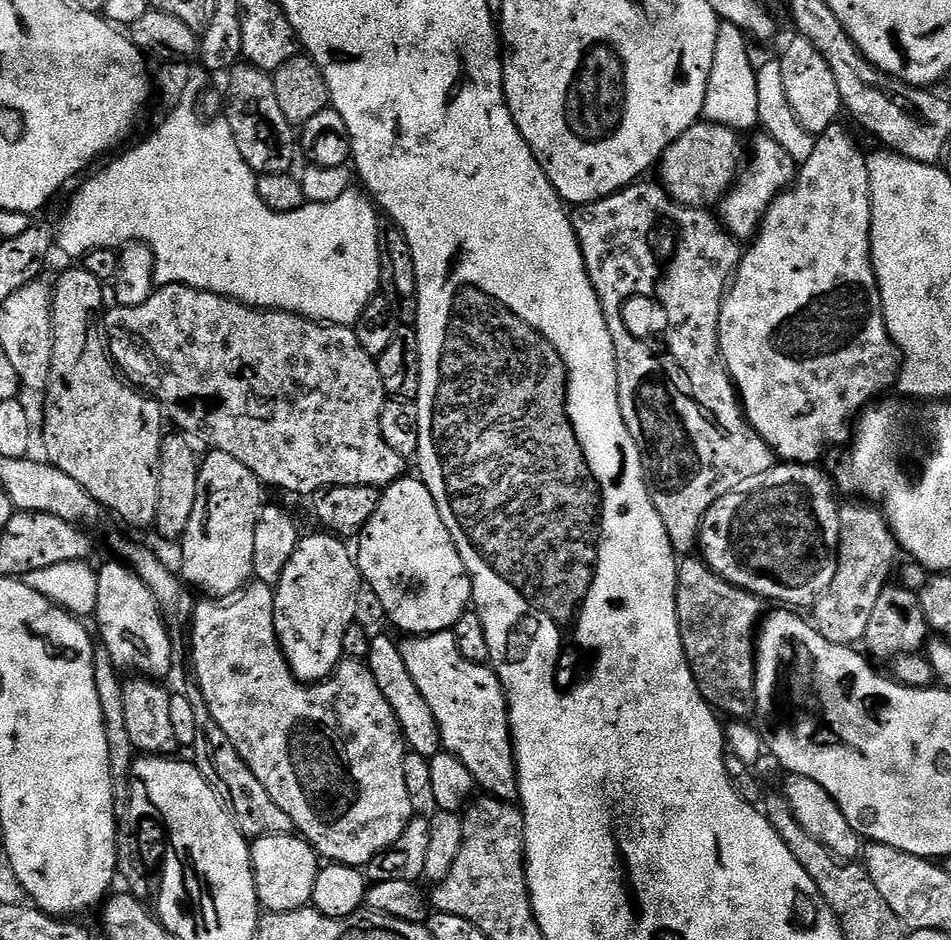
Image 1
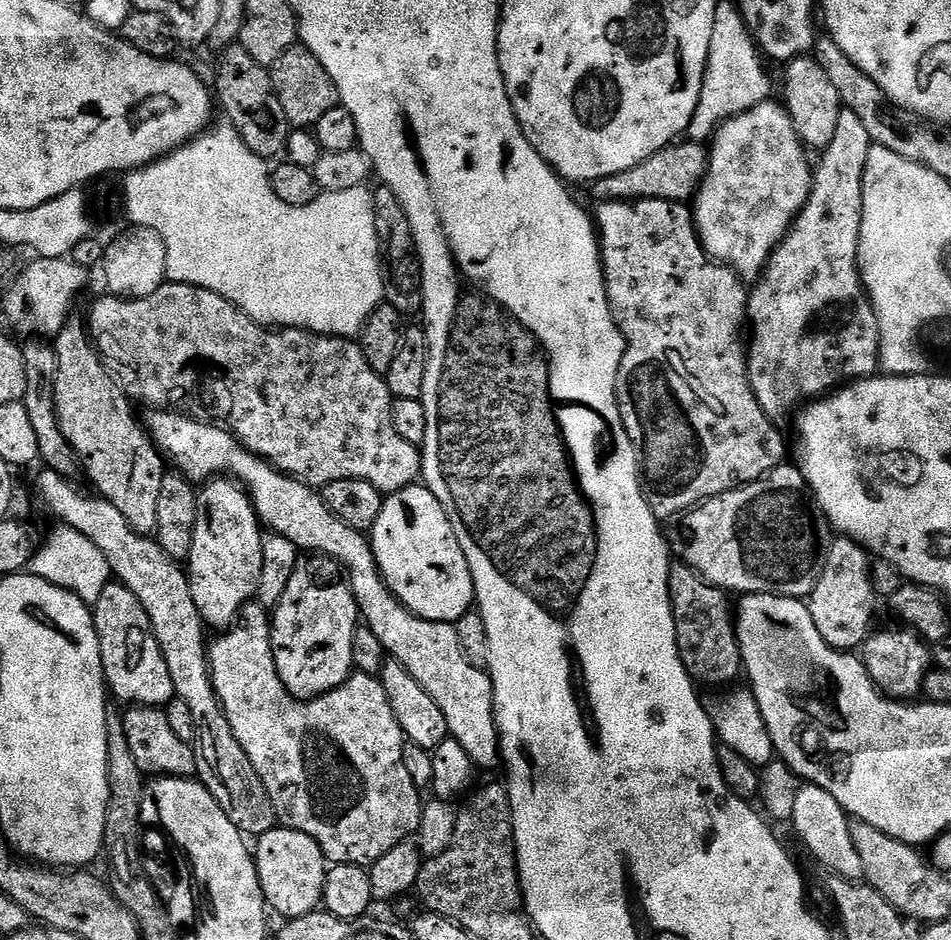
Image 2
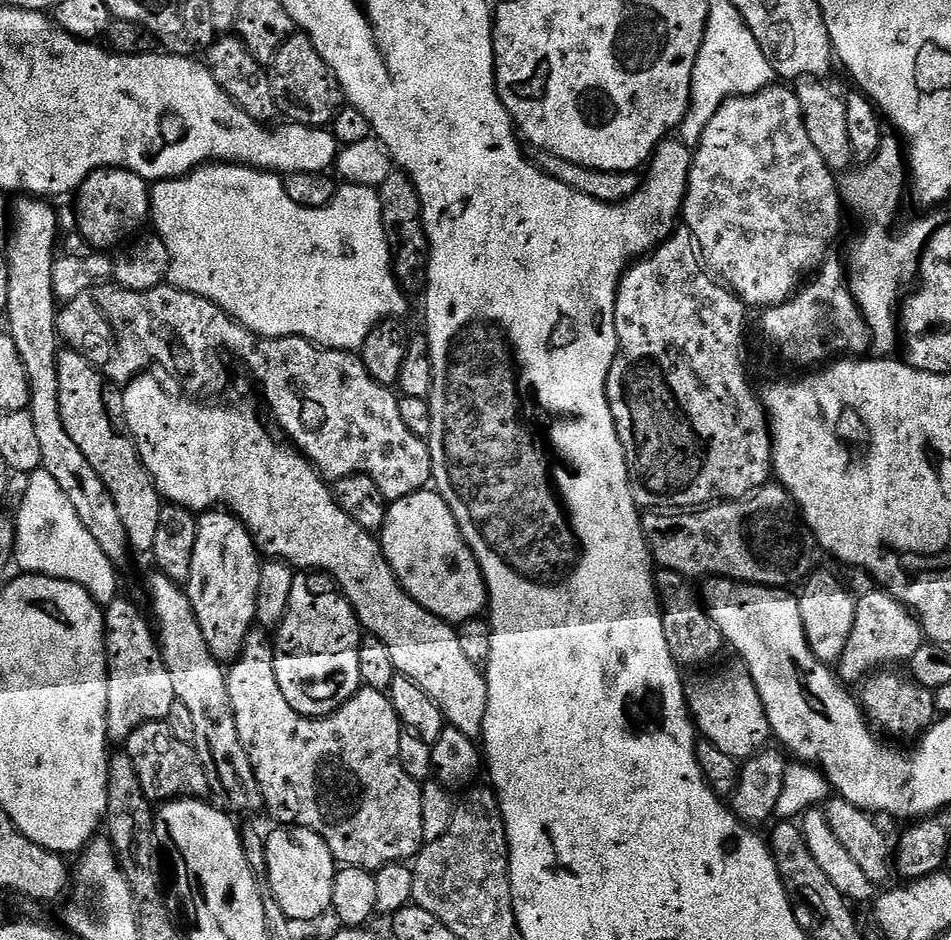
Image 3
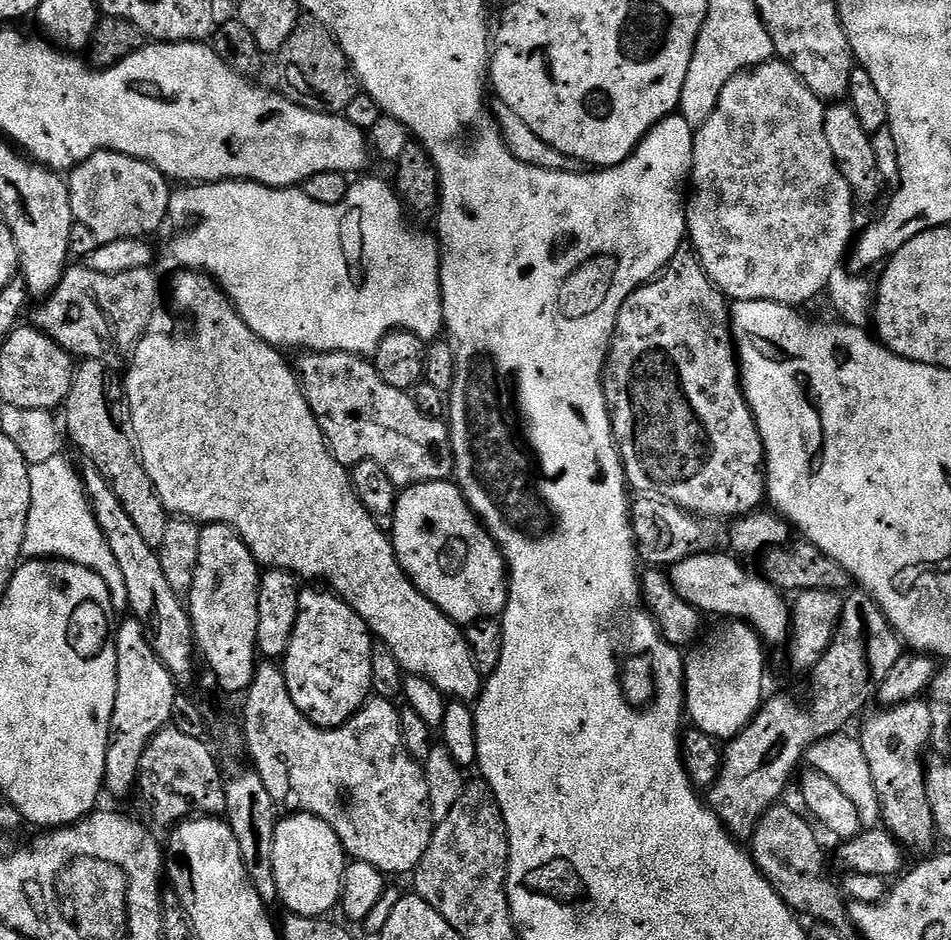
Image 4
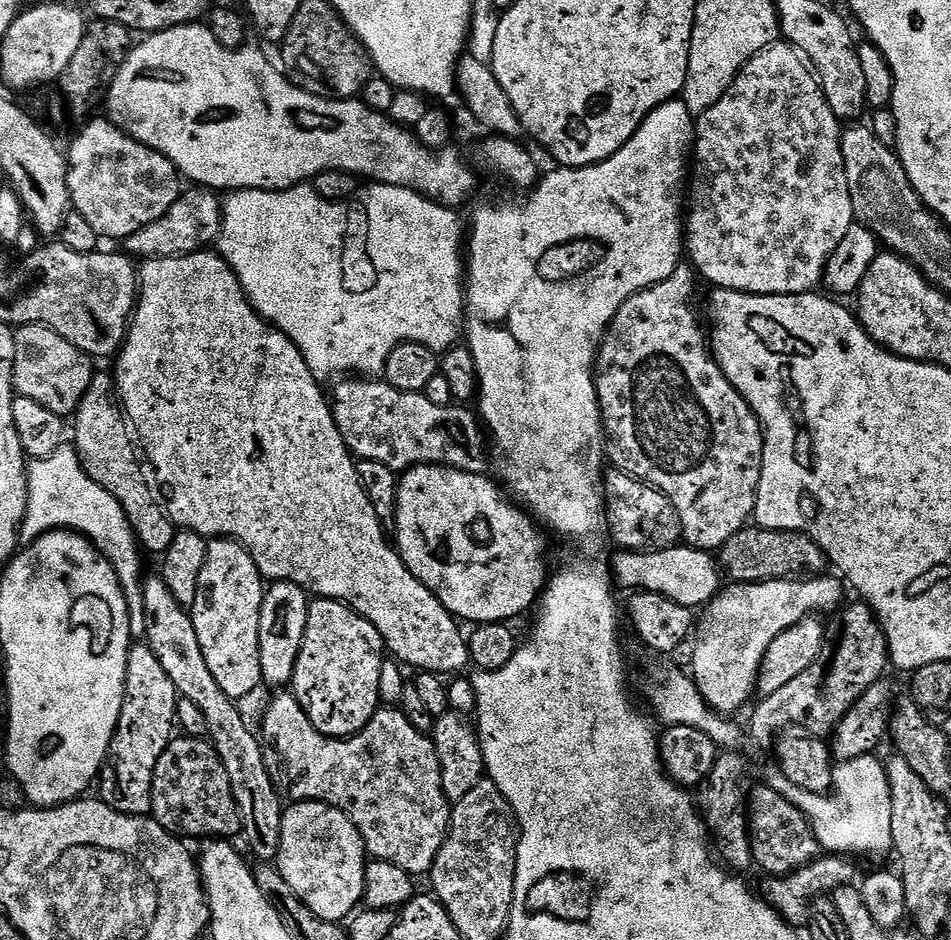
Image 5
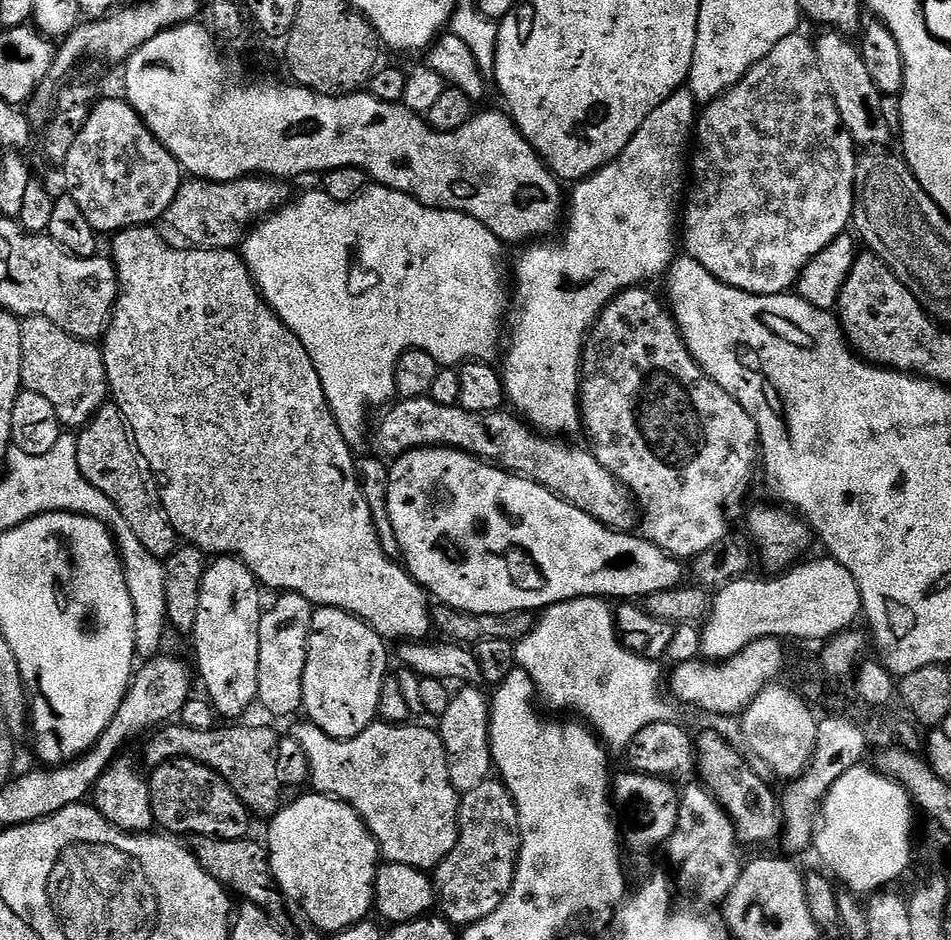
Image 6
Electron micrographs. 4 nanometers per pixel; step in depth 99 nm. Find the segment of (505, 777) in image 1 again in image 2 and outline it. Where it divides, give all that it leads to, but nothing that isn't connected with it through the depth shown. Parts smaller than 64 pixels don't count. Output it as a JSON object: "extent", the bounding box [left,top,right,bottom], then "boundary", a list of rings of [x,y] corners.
{"extent":[146,410,501,769],"boundary":[[[152,410],[149,413],[148,420],[146,419],[146,431],[151,443],[157,444],[177,464],[173,465],[189,480],[207,482],[213,478],[225,476],[239,482],[252,497],[252,504],[256,508],[257,516],[260,517],[260,523],[269,533],[290,538],[290,542],[294,542],[294,546],[305,553],[321,552],[322,555],[337,560],[348,571],[346,580],[354,594],[356,605],[360,608],[363,623],[370,630],[374,630],[378,642],[382,642],[384,646],[385,653],[391,659],[402,662],[402,666],[406,666],[406,670],[410,670],[412,677],[420,683],[422,690],[426,690],[426,694],[430,694],[430,698],[438,702],[438,710],[446,714],[446,726],[451,739],[453,741],[456,739],[460,743],[459,751],[469,756],[477,769],[492,768],[495,764],[497,767],[501,763],[500,738],[496,734],[491,676],[487,671],[473,666],[466,658],[452,624],[443,624],[416,616],[388,589],[387,584],[384,583],[384,577],[380,575],[380,568],[376,565],[369,537],[339,520],[326,506],[323,495],[319,491],[303,484],[301,480],[284,475],[277,468],[273,468],[268,461],[249,452],[227,427],[198,420],[176,410]]]}

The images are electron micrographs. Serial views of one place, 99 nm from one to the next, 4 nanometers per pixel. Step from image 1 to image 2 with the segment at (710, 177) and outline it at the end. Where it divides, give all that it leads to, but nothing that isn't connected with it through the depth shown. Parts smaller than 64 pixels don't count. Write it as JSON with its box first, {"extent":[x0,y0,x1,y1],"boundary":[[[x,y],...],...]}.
{"extent":[591,142,710,202],"boundary":[[[673,142],[667,148],[658,150],[658,154],[650,154],[646,162],[638,162],[638,166],[630,166],[630,170],[622,170],[622,174],[607,176],[591,185],[597,201],[622,200],[674,200],[688,202],[695,197],[700,181],[708,170],[710,152],[700,142]]]}

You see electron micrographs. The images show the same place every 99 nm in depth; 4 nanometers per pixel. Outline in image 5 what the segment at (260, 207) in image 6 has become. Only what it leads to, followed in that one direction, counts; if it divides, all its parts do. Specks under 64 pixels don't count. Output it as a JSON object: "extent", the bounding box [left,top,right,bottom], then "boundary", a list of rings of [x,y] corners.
{"extent":[122,186,222,260],"boundary":[[[196,186],[191,189],[193,192],[185,191],[158,218],[158,222],[150,222],[138,234],[128,237],[123,241],[122,248],[129,257],[143,258],[144,260],[170,260],[181,256],[190,256],[199,253],[208,243],[215,241],[220,235],[220,222],[222,219],[222,200],[215,191],[203,186]]]}

